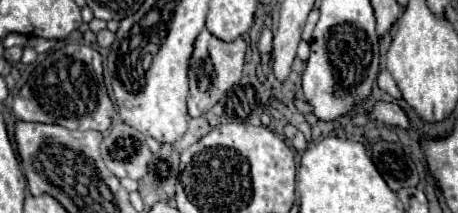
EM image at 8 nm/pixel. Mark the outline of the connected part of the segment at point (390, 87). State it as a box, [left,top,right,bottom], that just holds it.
[378,71,400,101]

